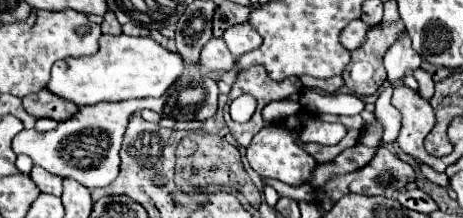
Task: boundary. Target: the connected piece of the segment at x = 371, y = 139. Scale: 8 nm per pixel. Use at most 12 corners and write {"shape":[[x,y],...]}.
{"shape":[[378,117],[364,127],[360,143],[378,147],[384,125]]}

